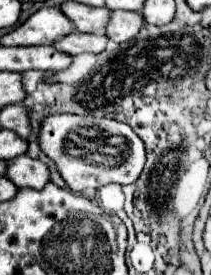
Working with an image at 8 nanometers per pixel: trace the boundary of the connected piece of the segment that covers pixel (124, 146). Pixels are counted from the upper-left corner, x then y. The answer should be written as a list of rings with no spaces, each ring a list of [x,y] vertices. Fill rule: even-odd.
[[[51,115],[43,119],[41,131],[39,131],[39,145],[41,149],[55,161],[61,177],[65,179],[67,187],[75,193],[81,193],[85,189],[99,189],[109,183],[119,183],[119,185],[129,185],[137,181],[137,177],[143,171],[145,165],[145,145],[143,141],[135,135],[135,131],[109,117],[83,117],[83,115]]]

